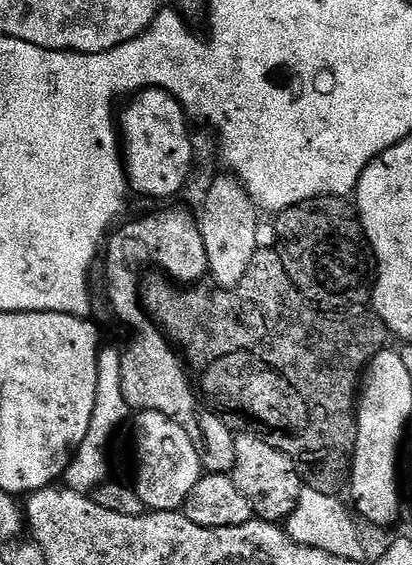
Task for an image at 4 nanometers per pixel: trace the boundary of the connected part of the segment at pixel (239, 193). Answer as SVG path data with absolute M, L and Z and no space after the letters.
M225 176L229 177L219 177L212 183L198 225L207 250L210 276L220 288L235 289L244 277L246 280L257 255L259 211L244 186L234 176Z

